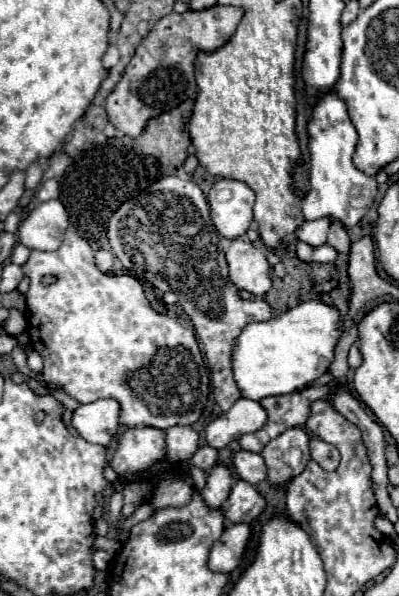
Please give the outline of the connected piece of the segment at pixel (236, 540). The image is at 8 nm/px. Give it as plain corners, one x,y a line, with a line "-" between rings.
229,523
221,539
211,547
209,567
219,573
235,571
245,559
249,537
251,537
251,527
247,523
237,523
237,525

